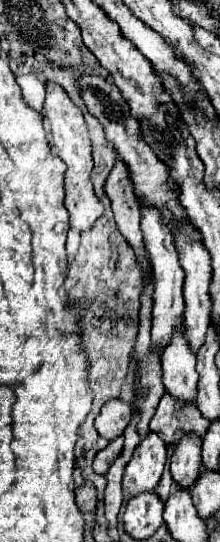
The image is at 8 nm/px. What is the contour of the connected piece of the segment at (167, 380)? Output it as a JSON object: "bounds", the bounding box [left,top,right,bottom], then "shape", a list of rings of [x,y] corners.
{"bounds":[161,332,197,404],"shape":[[[177,332],[173,346],[165,348],[161,354],[163,386],[181,404],[193,404],[197,396],[197,372],[195,354],[185,346],[185,332]]]}

